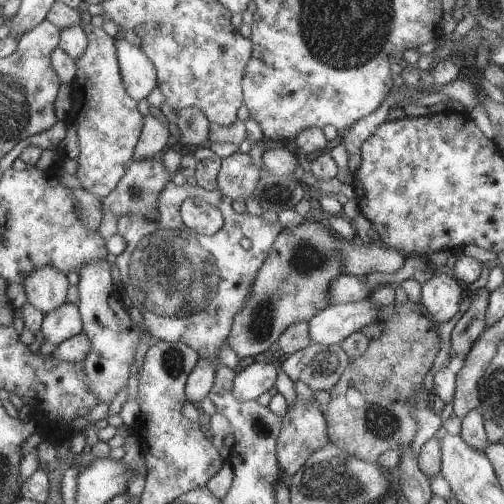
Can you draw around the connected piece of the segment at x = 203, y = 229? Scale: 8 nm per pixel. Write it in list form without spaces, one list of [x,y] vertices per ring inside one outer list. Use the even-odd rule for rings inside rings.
[[[186,201],[180,207],[183,223],[200,235],[216,234],[225,223],[223,214],[210,203]]]

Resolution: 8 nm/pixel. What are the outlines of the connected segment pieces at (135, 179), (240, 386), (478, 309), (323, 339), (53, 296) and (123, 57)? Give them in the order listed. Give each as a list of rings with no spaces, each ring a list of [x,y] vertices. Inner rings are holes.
[[[155,159],[133,160],[116,188],[107,197],[101,199],[102,208],[110,210],[106,211],[105,214],[114,215],[117,219],[128,215],[144,215],[146,218],[156,219],[159,216],[157,209],[159,194],[170,179],[172,178],[164,165]]]
[[[256,361],[233,378],[231,393],[239,401],[256,401],[275,385],[277,371],[273,364]]]
[[[481,291],[468,311],[456,322],[451,332],[451,356],[468,354],[481,332],[487,327],[485,323],[484,300],[486,293]]]
[[[370,296],[358,302],[351,302],[341,305],[328,305],[324,310],[315,313],[309,320],[309,335],[314,343],[321,345],[340,345],[341,342],[351,334],[358,332],[368,324],[384,324],[380,320],[380,309]]]
[[[53,266],[35,268],[23,282],[27,301],[44,314],[67,302],[68,278]]]
[[[115,38],[115,43],[125,89],[139,102],[158,86],[156,67],[140,46],[133,46],[126,39]]]

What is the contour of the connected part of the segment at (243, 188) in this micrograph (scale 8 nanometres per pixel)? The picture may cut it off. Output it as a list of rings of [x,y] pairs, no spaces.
[[[235,152],[223,158],[218,175],[219,189],[232,201],[247,201],[261,179],[264,170],[252,163],[248,153]]]

